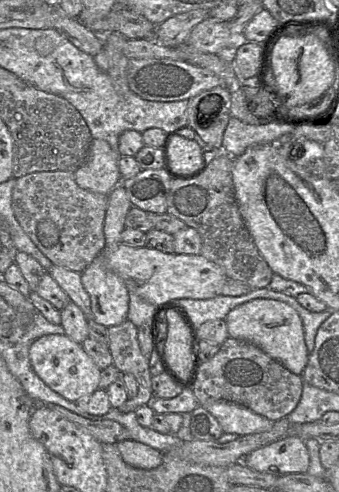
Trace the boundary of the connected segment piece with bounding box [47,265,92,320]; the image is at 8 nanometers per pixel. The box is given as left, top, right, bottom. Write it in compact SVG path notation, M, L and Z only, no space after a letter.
M57 265L51 266L47 273L65 291L70 300L81 309L87 320L92 320L91 301L81 282L81 273Z

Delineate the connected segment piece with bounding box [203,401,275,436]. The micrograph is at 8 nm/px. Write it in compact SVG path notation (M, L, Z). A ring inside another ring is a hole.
M216 401L203 407L217 419L224 433L227 434L242 436L263 432L271 429L275 423L275 421L232 402Z

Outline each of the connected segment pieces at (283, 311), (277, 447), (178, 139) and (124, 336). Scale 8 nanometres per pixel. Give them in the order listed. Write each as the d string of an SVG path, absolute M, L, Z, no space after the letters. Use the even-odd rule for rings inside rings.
M254 299L232 309L225 320L229 337L252 343L292 373L303 374L309 359L303 323L288 304L271 299Z
M288 435L257 448L246 455L242 462L253 470L276 476L306 473L310 466L305 441L296 435Z
M178 134L170 138L167 155L169 167L176 173L193 173L205 162L198 143Z
M129 320L119 325L107 327L109 345L113 364L121 372L134 376L138 384L137 395L128 400L119 408L121 412L135 412L142 405L150 405L153 399L151 386L152 375L149 370L149 358L141 352L137 327Z

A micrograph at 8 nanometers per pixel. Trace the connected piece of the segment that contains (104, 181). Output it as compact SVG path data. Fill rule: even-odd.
M93 139L85 163L74 172L75 182L83 189L109 195L122 181L119 156L107 141Z

